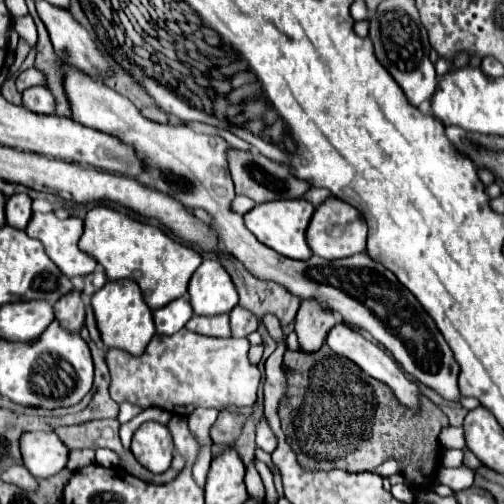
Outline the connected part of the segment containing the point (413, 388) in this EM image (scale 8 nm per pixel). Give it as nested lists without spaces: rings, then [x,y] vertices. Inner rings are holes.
[[[339,322],[339,324],[335,324],[335,326],[329,330],[325,342],[327,342],[327,346],[329,346],[335,354],[349,358],[349,360],[355,362],[365,374],[369,374],[371,378],[377,378],[379,382],[387,384],[387,386],[391,388],[391,392],[395,394],[395,398],[397,398],[403,406],[407,406],[407,408],[411,408],[411,410],[421,410],[421,402],[419,402],[421,390],[417,388],[417,384],[405,376],[405,372],[401,370],[401,366],[399,366],[381,346],[377,346],[373,340],[365,338],[359,330],[355,330],[353,326],[347,326],[347,324],[343,324],[343,322]]]

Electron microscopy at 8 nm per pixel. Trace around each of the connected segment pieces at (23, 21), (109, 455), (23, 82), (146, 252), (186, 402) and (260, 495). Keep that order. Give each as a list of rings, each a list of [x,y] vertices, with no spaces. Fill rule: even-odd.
[[[27,14],[18,18],[13,18],[12,27],[17,30],[17,34],[21,38],[25,38],[31,46],[37,42],[37,30],[35,30],[35,24],[33,24],[33,18]]]
[[[97,450],[95,460],[101,466],[117,466],[119,464],[119,456],[115,452],[111,452],[111,450]]]
[[[29,68],[17,76],[17,90],[19,92],[23,92],[25,88],[31,88],[31,86],[37,86],[37,84],[45,86],[45,76],[37,68]]]
[[[95,206],[87,212],[85,232],[79,240],[79,248],[97,258],[97,262],[105,268],[109,280],[135,280],[143,290],[143,298],[151,310],[157,310],[167,302],[185,296],[189,278],[203,262],[199,252],[169,238],[161,228],[139,222],[129,214],[123,214],[109,206]]]
[[[187,328],[173,336],[155,334],[141,356],[119,348],[107,350],[105,358],[111,372],[109,392],[115,402],[131,402],[141,408],[157,406],[179,416],[187,416],[199,406],[223,410],[235,404],[245,408],[255,402],[261,380],[261,372],[249,362],[247,350],[247,338],[211,338]]]
[[[253,464],[247,468],[245,484],[247,484],[247,492],[249,492],[249,496],[253,496],[253,498],[255,498],[255,500],[259,500],[259,502],[263,502],[263,500],[265,500],[265,488],[263,488],[261,476],[257,474],[257,470],[255,470],[255,466],[253,466]]]

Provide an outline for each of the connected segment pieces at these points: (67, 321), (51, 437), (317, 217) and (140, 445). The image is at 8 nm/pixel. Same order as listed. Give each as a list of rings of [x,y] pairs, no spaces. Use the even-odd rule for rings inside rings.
[[[71,290],[69,294],[61,296],[55,304],[55,320],[61,322],[63,328],[77,332],[85,324],[85,306],[81,300],[81,292]]]
[[[25,432],[19,438],[23,466],[35,478],[49,478],[65,468],[69,450],[53,432]]]
[[[329,196],[313,214],[307,230],[307,244],[311,246],[313,254],[327,258],[327,260],[337,260],[337,258],[347,258],[359,252],[365,252],[365,238],[367,238],[367,222],[361,216],[357,208],[351,204]]]
[[[145,422],[133,434],[131,452],[135,460],[153,474],[163,474],[171,466],[173,438],[167,426],[159,422]]]

